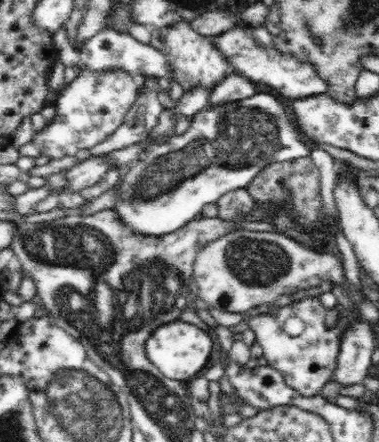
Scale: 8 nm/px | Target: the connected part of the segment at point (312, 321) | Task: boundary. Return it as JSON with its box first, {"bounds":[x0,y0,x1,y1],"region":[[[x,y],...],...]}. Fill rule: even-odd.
{"bounds":[248,296,362,397],"region":[[[309,296],[283,309],[278,309],[277,313],[263,313],[248,318],[248,331],[254,331],[255,339],[263,348],[262,355],[267,359],[268,365],[281,372],[286,385],[303,396],[311,397],[320,394],[322,388],[332,379],[337,367],[341,333],[348,325],[357,323],[362,317],[361,313],[355,311],[351,313],[349,319],[341,316],[335,327],[327,328],[325,326],[327,311],[319,297]],[[288,317],[297,317],[303,321],[303,332],[300,335],[293,337],[283,330],[283,324]]]}

